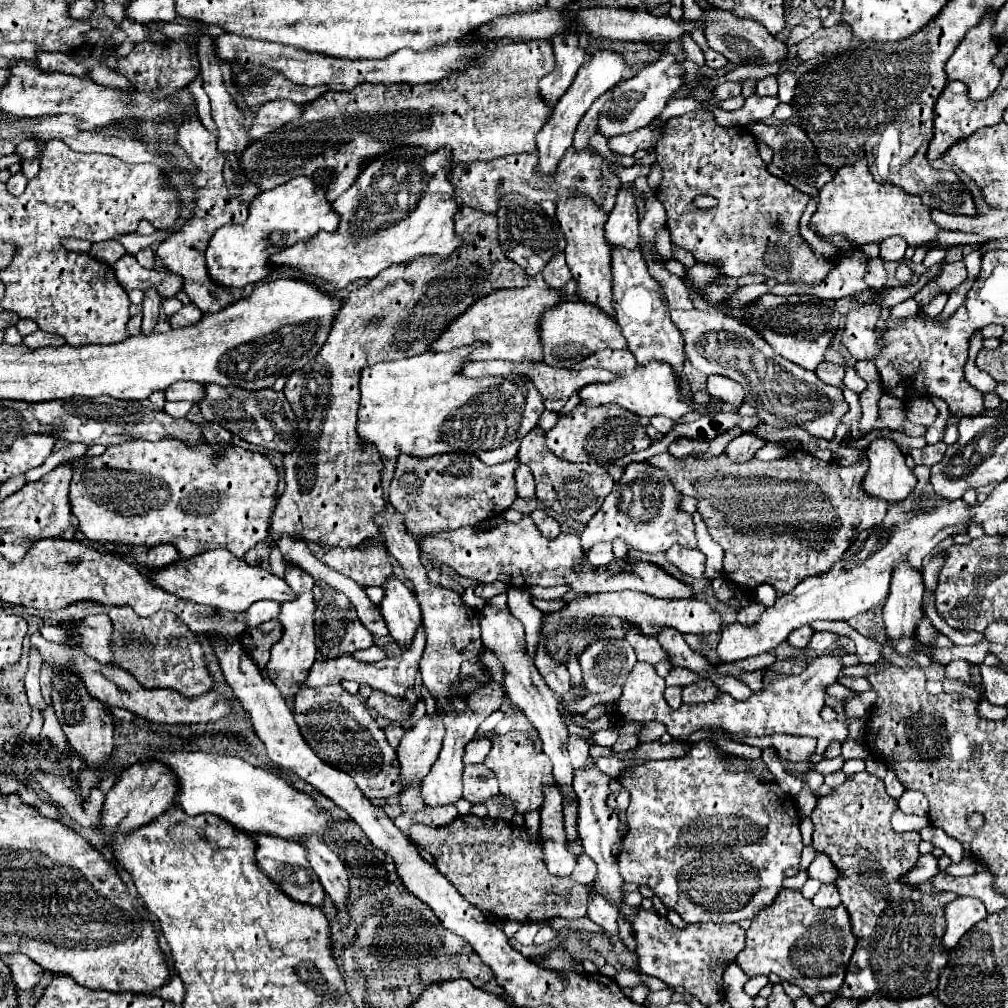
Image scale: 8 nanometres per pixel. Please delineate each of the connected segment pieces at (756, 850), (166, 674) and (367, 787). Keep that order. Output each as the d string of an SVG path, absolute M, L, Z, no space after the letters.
M700 740L694 742L690 752L684 758L676 758L676 760L648 760L646 764L636 764L626 768L620 774L620 784L624 788L628 788L630 792L630 806L626 810L626 818L628 818L628 834L622 838L622 852L618 854L618 866L620 866L620 874L626 882L634 882L638 886L648 886L668 910L674 910L682 916L684 922L694 924L694 922L738 922L738 920L752 920L762 908L766 908L768 904L772 904L772 900L778 896L778 892L782 890L782 882L790 876L798 874L798 866L800 866L800 854L802 854L802 838L800 838L800 816L796 812L794 800L790 794L782 792L780 786L776 782L768 784L768 782L760 782L756 780L752 774L748 772L730 772L726 770L724 762L718 756L718 748L710 742L710 740Z
M116 606L110 608L108 616L114 624L114 664L130 672L144 688L172 688L188 698L200 696L212 688L200 642L176 614L162 610L150 618L142 618L128 606Z
M340 684L324 688L302 688L294 700L294 716L304 740L324 762L352 774L358 788L368 800L388 800L398 796L400 762L388 746L378 722L372 718L360 696L348 694Z

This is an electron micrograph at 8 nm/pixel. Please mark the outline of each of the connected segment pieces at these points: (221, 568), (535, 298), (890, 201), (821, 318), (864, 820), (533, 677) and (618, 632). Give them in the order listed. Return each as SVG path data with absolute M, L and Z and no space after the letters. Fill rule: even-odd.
M226 548L204 552L192 560L178 560L168 564L168 568L162 568L162 572L146 572L146 576L168 594L230 612L244 612L250 608L250 604L264 598L276 602L290 602L296 598L296 592L292 592L284 578L278 578L258 566L246 564L244 560L232 556Z
M536 274L530 278L530 284L526 288L498 290L486 298L480 298L472 308L468 308L460 318L456 318L448 326L448 330L430 346L430 350L442 352L460 346L470 346L474 342L488 342L488 346L476 348L472 352L472 360L542 360L544 350L540 348L536 318L540 318L540 314L544 314L548 308L554 308L560 302L564 302L564 292L552 292L552 288L544 284L542 274Z
M866 158L852 166L836 170L834 180L820 190L820 208L810 220L810 228L822 236L844 234L856 244L882 242L888 236L902 236L912 246L932 242L938 234L938 226L930 220L930 208L922 204L920 196L912 196L892 184L878 184L872 178Z
M762 294L760 298L744 306L746 320L780 356L806 368L816 370L824 360L824 350L828 348L836 328L838 328L838 310L836 300L822 300L816 296L774 296Z
M858 772L850 776L840 788L832 794L822 796L812 812L814 822L814 848L824 852L836 868L840 868L840 880L836 880L836 888L840 892L842 904L846 906L852 920L852 934L856 936L856 952L848 964L848 972L844 984L840 986L840 994L846 998L866 1000L874 994L882 994L886 998L918 998L924 994L932 994L938 986L938 976L948 962L948 950L942 946L944 938L944 904L958 898L954 892L938 892L938 894L922 894L918 886L904 884L904 872L912 870L912 864L918 860L918 832L894 832L890 826L892 814L898 810L898 802L886 792L886 786L880 778Z
M506 594L500 596L492 596L490 600L486 600L484 608L480 610L482 620L480 620L480 628L482 628L482 642L486 648L490 648L496 658L504 664L506 668L506 694L508 698L526 712L526 716L530 718L532 726L538 730L540 740L542 740L542 750L544 754L548 754L548 758L554 764L554 776L560 780L560 784L564 786L560 792L564 794L574 794L572 790L572 776L574 776L574 768L570 764L568 758L568 750L566 750L566 742L568 742L568 730L564 728L562 720L560 720L560 712L558 712L558 694L552 692L546 684L544 678L540 676L538 668L530 662L530 658L526 656L526 642L524 642L524 628L520 624L520 620L516 620L506 604Z
M622 590L576 598L564 608L548 612L542 622L542 634L554 662L566 664L570 656L580 656L580 652L584 652L592 640L626 638L630 628L638 628L638 632L646 638L658 638L662 628L676 628L682 634L712 634L718 632L720 626L722 616L702 600L660 600L644 592Z

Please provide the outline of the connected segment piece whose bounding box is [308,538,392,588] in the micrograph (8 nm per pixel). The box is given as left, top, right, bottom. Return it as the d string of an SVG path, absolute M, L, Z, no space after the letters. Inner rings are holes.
M376 538L354 548L320 548L316 544L308 544L308 548L320 562L336 568L364 588L380 586L382 580L392 574L390 554Z

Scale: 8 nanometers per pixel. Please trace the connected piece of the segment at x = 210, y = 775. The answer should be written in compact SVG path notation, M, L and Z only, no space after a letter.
M158 752L154 758L176 772L180 784L176 802L188 816L216 814L250 834L260 832L284 840L298 840L332 828L330 812L320 808L310 794L296 790L274 772L252 766L242 758L204 752Z

